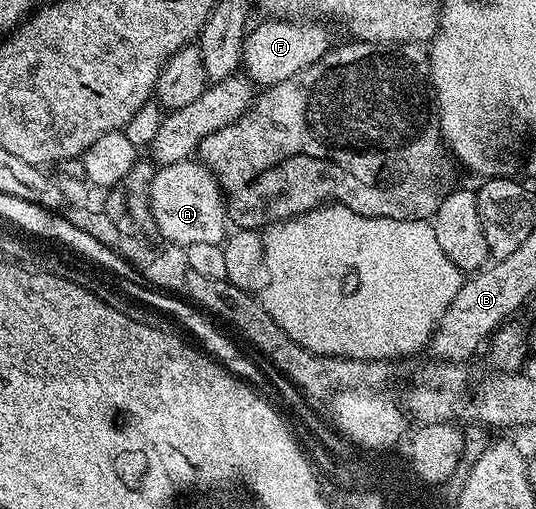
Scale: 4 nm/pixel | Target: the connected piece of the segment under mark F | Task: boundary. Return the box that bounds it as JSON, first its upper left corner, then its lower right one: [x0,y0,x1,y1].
[241,19,332,88]

